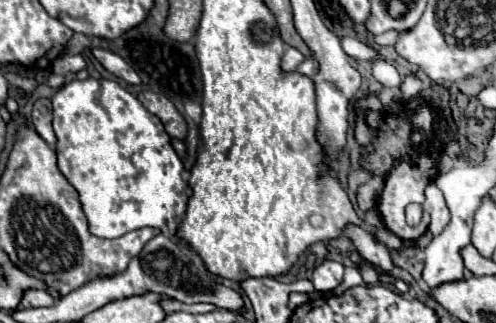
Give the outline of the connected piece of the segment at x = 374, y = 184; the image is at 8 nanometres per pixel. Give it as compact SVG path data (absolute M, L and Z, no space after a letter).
M373 176L367 183L361 185L357 191L357 202L363 211L375 208L378 194L382 192L385 176Z

